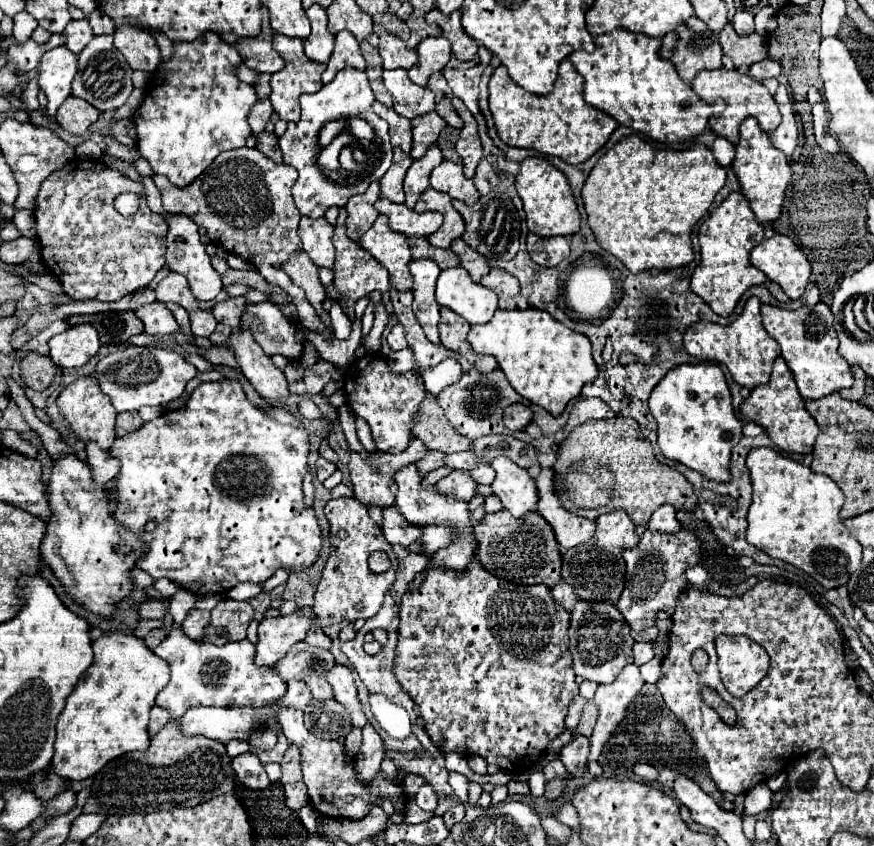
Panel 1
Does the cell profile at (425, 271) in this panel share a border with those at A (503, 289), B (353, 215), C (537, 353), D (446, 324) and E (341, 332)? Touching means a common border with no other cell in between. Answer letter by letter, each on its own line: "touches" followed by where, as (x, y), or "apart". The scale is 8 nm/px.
A: apart
B: apart
C: apart
D: touches (438, 325)
E: apart

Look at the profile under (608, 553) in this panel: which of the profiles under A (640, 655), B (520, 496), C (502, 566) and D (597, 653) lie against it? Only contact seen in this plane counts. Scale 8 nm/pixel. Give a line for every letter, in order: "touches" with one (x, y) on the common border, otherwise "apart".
A: apart
B: apart
C: touches (561, 565)
D: touches (598, 602)

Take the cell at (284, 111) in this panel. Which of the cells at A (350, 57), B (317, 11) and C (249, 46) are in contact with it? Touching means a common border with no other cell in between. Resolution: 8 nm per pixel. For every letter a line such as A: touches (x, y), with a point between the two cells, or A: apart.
A: touches (322, 73)
B: touches (308, 56)
C: touches (280, 56)

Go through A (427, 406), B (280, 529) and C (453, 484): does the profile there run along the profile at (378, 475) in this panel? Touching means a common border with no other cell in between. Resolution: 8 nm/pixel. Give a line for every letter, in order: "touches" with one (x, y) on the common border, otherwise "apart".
A: touches (421, 440)
B: apart
C: apart

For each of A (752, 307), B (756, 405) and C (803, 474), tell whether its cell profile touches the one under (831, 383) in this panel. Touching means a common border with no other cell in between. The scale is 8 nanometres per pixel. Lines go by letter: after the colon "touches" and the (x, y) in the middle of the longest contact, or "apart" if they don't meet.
A: touches (767, 332)
B: touches (793, 376)
C: apart

